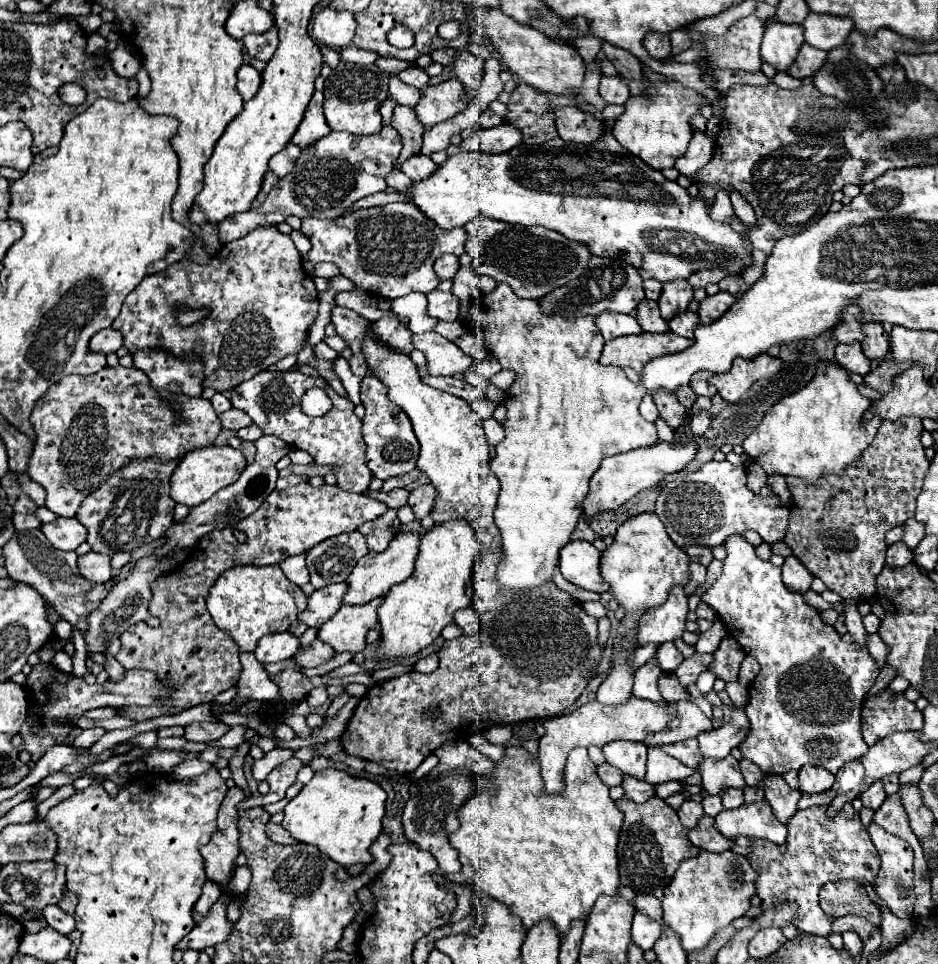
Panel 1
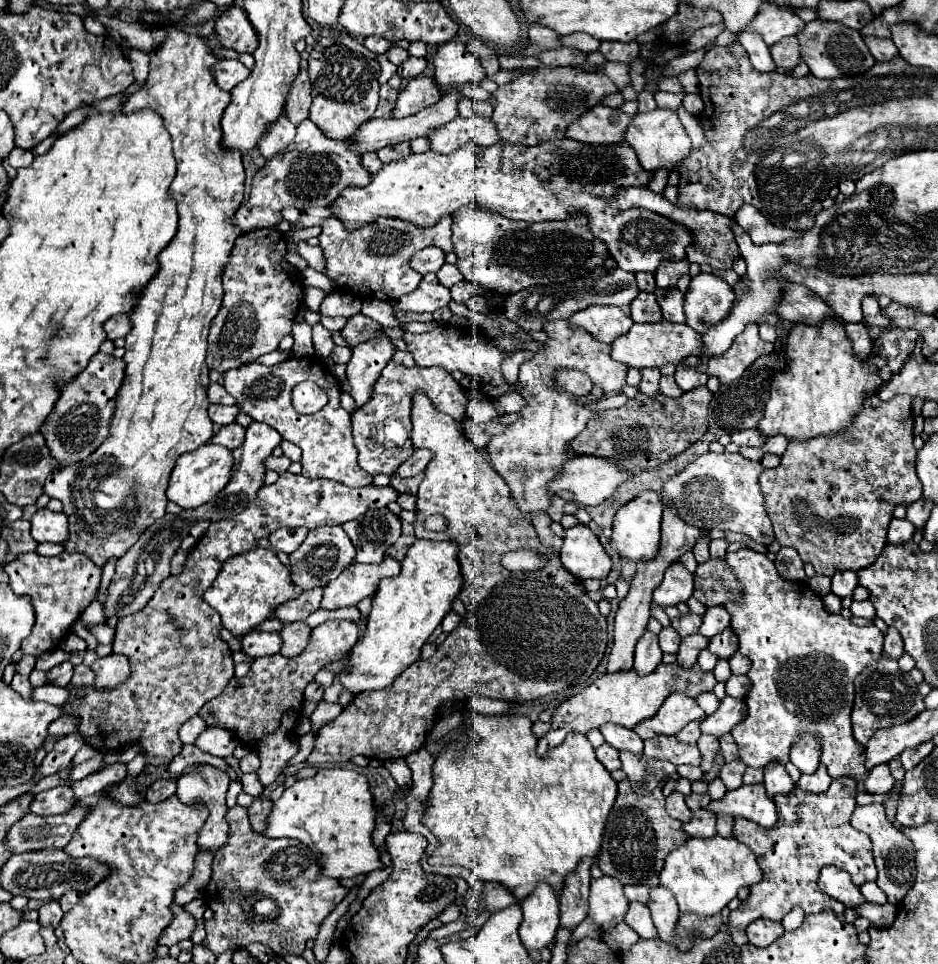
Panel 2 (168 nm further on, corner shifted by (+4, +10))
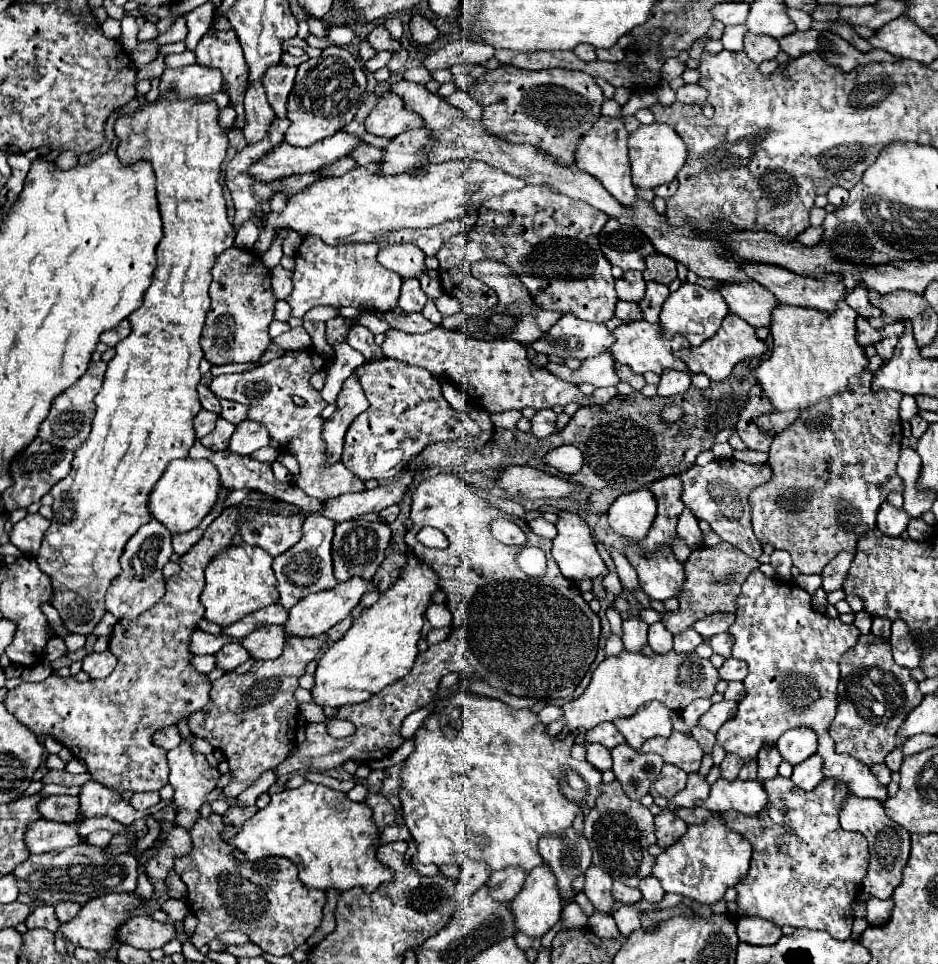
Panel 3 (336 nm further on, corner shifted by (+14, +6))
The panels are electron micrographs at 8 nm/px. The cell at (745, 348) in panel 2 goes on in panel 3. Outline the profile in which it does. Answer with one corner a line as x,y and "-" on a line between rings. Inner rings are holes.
728,315
718,333
708,339
706,343
698,345
698,347
688,347
688,349
682,349
676,357
682,357
688,365
688,371
690,373
704,373
710,377
710,381
724,381
736,363
744,361
744,359
750,359
750,357
762,357
766,353
766,345
764,341
758,341
756,335
754,335
754,327
748,325
744,319
740,319
738,315

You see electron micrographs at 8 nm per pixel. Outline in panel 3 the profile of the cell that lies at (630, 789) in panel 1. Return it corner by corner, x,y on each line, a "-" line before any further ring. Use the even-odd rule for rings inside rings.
626,743
612,749
612,759
612,771
616,779
622,783
624,793
634,801
640,801
644,795
648,795
650,785
658,779
658,773
664,765
660,755
640,753

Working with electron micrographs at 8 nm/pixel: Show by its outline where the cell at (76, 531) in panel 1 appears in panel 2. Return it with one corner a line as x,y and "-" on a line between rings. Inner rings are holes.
38,509
32,519
32,537
38,543
62,543
68,539
68,517
64,513
54,513
50,509

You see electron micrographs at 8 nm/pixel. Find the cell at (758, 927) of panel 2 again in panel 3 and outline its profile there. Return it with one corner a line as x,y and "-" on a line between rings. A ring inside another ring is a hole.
740,917
736,929
740,941
750,945
774,945
782,937
778,925
760,917

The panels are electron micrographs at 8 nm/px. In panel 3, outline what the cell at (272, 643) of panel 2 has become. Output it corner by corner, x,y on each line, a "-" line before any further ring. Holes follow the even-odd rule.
228,643
216,653
216,659
218,659
218,667
222,667
224,671
232,671
238,665
246,663
250,659
250,653
240,643

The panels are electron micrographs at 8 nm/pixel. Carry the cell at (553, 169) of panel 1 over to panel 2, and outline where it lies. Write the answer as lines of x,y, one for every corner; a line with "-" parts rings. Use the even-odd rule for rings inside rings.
564,139
560,143
548,143
538,147
522,147
512,145
506,141
498,141
490,147
480,147
474,143
466,143
460,149
438,155
432,151
420,153
420,155
406,155
398,161
384,163
378,173
370,175
370,183
366,187
346,187
342,189
340,197
332,201
330,209
336,219
344,223
348,231
356,231
368,223
374,223
378,217
392,217
402,219
418,227
432,227
442,215
452,215
454,211
478,205
488,211
496,211
502,217
514,219
514,221
552,221
552,219
570,219
574,211
588,217
590,231
600,237
606,245
610,255
616,259
616,263
630,271
650,271
654,273
662,259
682,259
686,257
684,249
692,243
688,229
682,225
674,225
666,217
660,217
658,213
648,213
646,209
626,209
616,211
608,205
608,199
614,197
618,187
640,187
646,185
652,179
652,173
644,171
638,163
636,155
628,145
612,145
612,147
594,147
594,145
582,145
572,139

